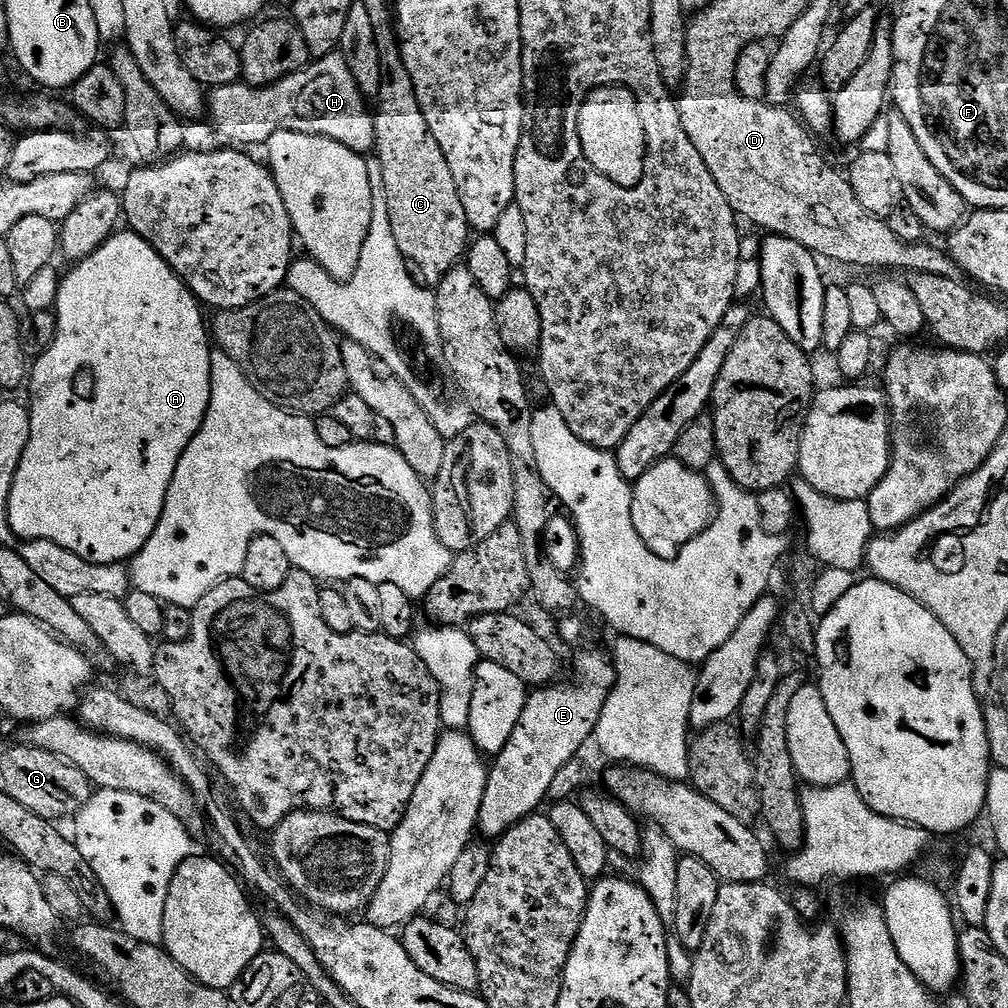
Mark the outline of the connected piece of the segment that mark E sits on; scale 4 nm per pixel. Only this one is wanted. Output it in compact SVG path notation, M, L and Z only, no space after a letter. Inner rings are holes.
M580 652L576 656L576 680L569 684L553 682L547 686L537 687L529 691L528 700L520 709L518 726L514 726L514 734L510 734L510 742L502 746L502 750L491 761L488 769L488 781L482 798L482 806L478 810L479 835L499 838L508 829L513 828L520 820L537 811L540 803L548 800L548 790L554 774L566 766L566 762L577 759L581 754L580 747L593 739L598 718L602 714L608 695L612 693L612 687L616 681L616 666L604 652Z

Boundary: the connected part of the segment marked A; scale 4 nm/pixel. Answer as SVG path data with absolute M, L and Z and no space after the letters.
M131 230L117 231L101 248L94 250L90 258L75 261L69 268L72 269L68 273L63 273L54 309L56 337L42 355L35 357L30 368L30 442L26 442L22 462L18 462L18 470L14 474L8 499L8 526L11 535L21 536L21 541L54 542L91 564L124 564L138 555L142 546L146 546L146 542L150 542L150 534L154 534L162 518L174 470L178 470L178 462L186 446L190 446L206 418L212 393L210 362L214 348L210 343L210 328L206 323L206 316L204 320L203 314L200 313L200 301L184 285L176 271L156 253L154 246L150 246L150 242L143 240L138 233Z

